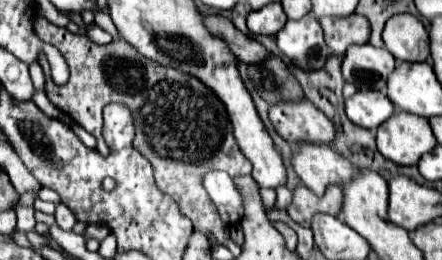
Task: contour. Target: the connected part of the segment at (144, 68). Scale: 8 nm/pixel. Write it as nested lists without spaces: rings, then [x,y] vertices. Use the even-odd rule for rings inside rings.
[[[39,18],[39,30],[35,34],[53,44],[69,64],[69,82],[57,86],[51,80],[49,64],[45,54],[39,56],[39,62],[45,72],[45,92],[49,100],[69,114],[79,126],[97,138],[97,152],[107,156],[109,146],[101,136],[103,116],[101,110],[109,102],[119,102],[129,106],[135,112],[135,140],[133,146],[151,162],[157,178],[159,190],[171,196],[179,212],[193,222],[193,228],[213,238],[217,244],[225,244],[229,232],[221,222],[213,202],[201,186],[201,178],[209,170],[225,170],[231,176],[251,174],[251,162],[243,158],[235,136],[231,134],[231,122],[223,102],[219,102],[213,90],[207,90],[199,78],[179,72],[171,66],[161,66],[155,60],[143,58],[127,40],[119,38],[107,46],[89,42],[85,34],[71,34],[67,28],[59,28],[45,18]],[[151,100],[151,122],[149,106]]]

